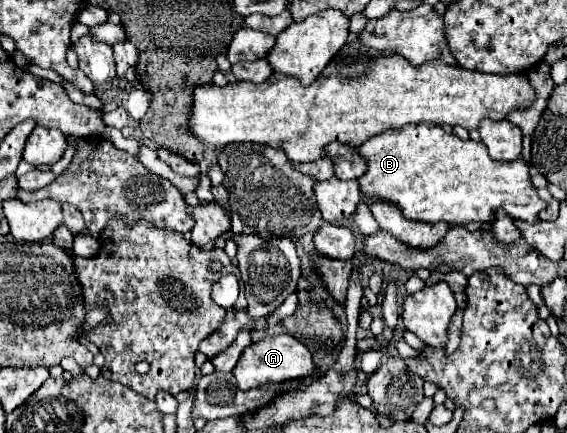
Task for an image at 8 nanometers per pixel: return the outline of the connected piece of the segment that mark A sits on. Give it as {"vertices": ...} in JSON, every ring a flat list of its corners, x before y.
{"vertices":[[277,333,277,335,269,335,269,337,255,341,241,353,239,363,233,369,237,387,243,391,261,387,261,385,269,385,269,383,281,383,285,379,311,377,313,373,315,373,315,363,313,363,311,351,301,341,291,337,289,333]]}

